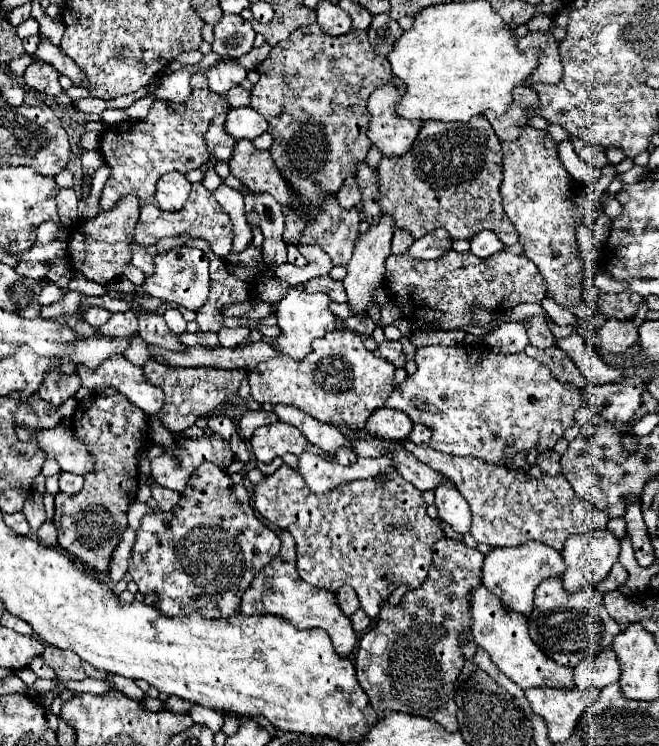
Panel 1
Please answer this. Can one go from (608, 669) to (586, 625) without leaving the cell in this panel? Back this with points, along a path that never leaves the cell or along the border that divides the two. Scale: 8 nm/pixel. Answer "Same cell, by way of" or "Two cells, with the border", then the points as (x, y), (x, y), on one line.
Two cells, with the border (573, 669), (583, 659), (594, 657), (596, 654), (600, 654), (600, 652), (603, 652), (604, 650), (611, 649)

